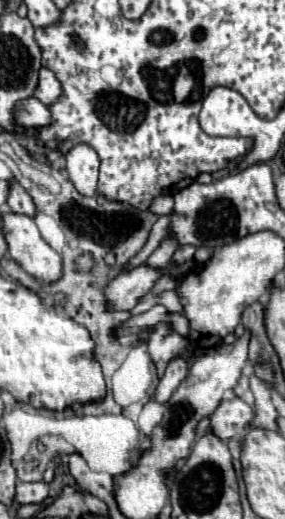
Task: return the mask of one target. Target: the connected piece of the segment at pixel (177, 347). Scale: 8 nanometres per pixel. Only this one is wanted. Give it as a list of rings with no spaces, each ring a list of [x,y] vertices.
[[[158,323],[156,329],[152,329],[148,337],[148,351],[150,351],[150,357],[154,359],[158,377],[164,375],[164,369],[172,359],[190,357],[188,339],[174,333],[166,323]]]

